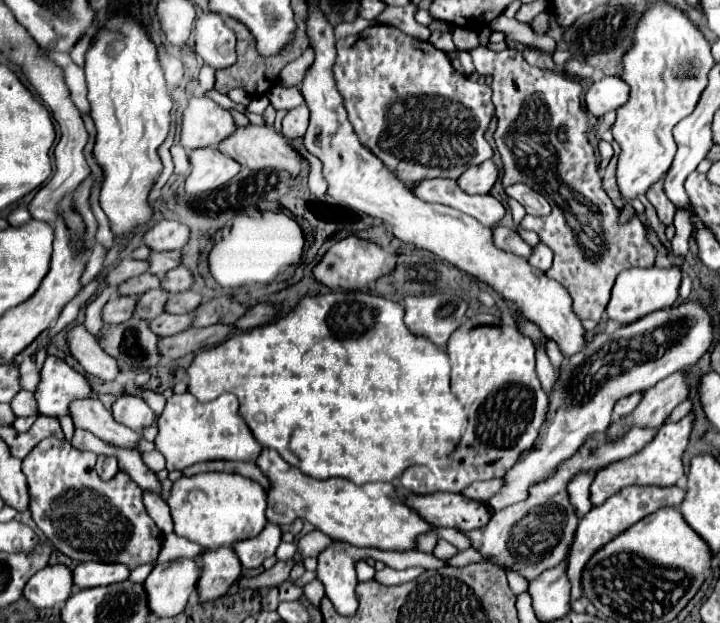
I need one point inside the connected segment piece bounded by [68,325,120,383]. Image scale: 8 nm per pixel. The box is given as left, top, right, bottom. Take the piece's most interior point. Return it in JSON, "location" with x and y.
{"location":[84,347]}

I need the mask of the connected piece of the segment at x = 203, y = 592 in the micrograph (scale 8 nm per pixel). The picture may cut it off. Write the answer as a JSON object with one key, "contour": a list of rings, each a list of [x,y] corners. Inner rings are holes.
{"contour":[[[220,547],[204,555],[202,575],[198,579],[198,603],[214,601],[238,581],[242,565],[232,547]]]}

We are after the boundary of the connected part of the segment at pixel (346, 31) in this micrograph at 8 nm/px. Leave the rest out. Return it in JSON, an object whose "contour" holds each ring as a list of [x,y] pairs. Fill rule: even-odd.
{"contour":[[[358,17],[352,22],[342,22],[337,25],[334,29],[334,34],[336,40],[340,40],[349,35],[354,35],[362,32],[364,29],[374,25],[374,21],[370,21],[364,19],[362,17]]]}

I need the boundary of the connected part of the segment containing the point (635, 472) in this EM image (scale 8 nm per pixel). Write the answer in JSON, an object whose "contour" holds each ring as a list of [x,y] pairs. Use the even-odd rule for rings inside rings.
{"contour":[[[686,415],[678,423],[664,423],[658,431],[658,435],[636,455],[630,455],[628,459],[620,459],[616,463],[610,463],[608,467],[600,469],[592,487],[590,487],[590,501],[592,505],[602,505],[608,497],[618,493],[620,489],[628,485],[656,485],[656,487],[672,487],[684,483],[684,469],[682,469],[682,453],[688,445],[690,431],[692,431],[692,419],[694,415]]]}

